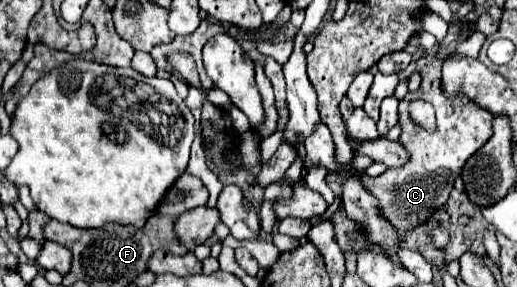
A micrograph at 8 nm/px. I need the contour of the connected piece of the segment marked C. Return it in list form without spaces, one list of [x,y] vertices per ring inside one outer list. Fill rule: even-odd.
[[[435,59],[431,63],[425,63],[421,67],[423,83],[415,93],[407,93],[405,99],[399,103],[399,125],[401,125],[401,145],[409,153],[409,161],[401,167],[387,169],[379,177],[369,177],[367,173],[361,173],[359,179],[363,187],[379,199],[381,215],[397,229],[399,237],[405,237],[407,231],[423,225],[429,221],[429,217],[445,205],[449,199],[449,193],[453,189],[453,181],[461,175],[463,165],[467,159],[491,137],[491,121],[493,115],[479,105],[471,103],[469,99],[447,99],[441,93],[441,59]],[[413,99],[425,99],[435,105],[437,113],[437,133],[429,135],[423,129],[415,127],[409,121],[407,105]]]

